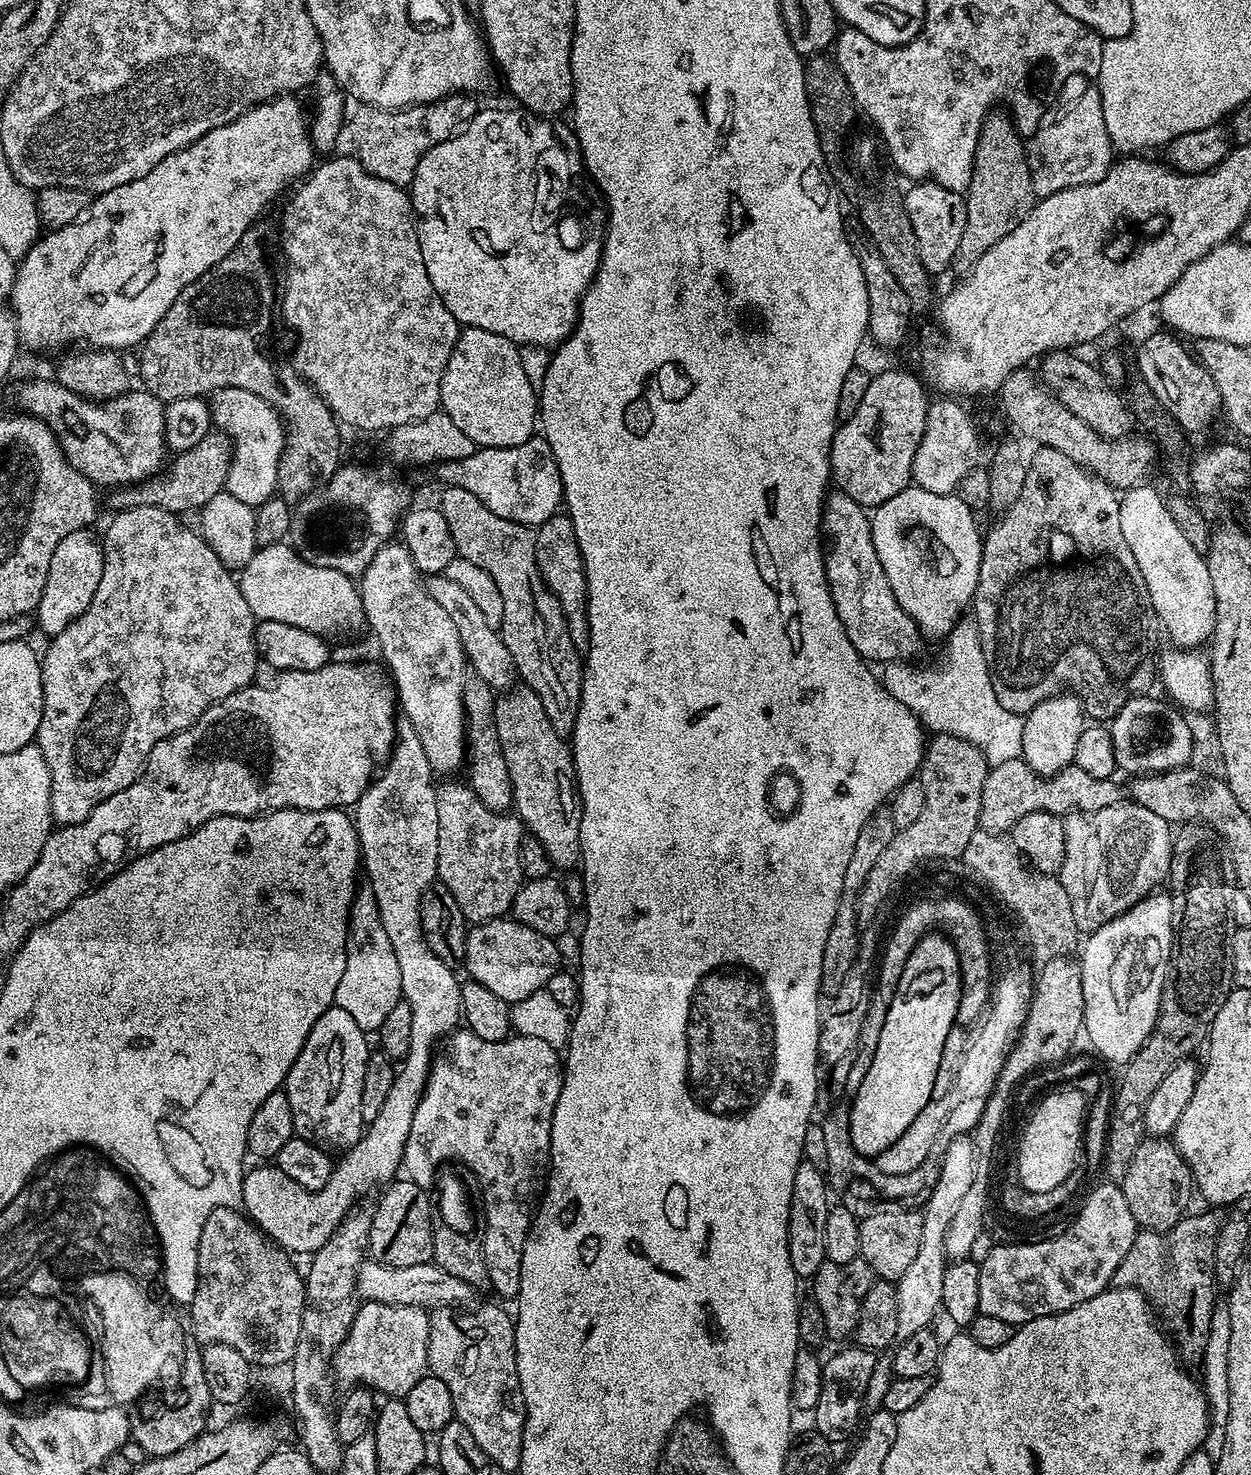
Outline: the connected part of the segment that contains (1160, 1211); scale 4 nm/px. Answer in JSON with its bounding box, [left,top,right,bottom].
[1122,1138,1194,1234]

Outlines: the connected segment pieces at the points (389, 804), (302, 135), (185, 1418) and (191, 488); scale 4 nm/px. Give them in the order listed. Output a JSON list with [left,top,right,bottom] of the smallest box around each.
[[242,719,461,1254],[10,94,314,352],[130,1351,214,1458],[111,430,232,514]]

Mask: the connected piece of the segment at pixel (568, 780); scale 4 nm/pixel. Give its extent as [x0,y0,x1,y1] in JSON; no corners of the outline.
[492,686,580,869]

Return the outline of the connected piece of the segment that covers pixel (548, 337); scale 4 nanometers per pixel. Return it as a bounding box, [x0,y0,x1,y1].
[410,108,606,350]

